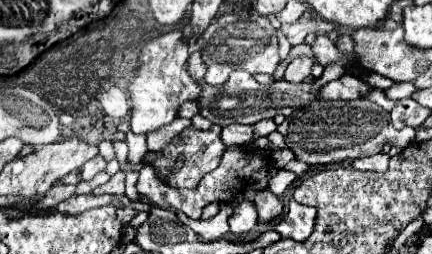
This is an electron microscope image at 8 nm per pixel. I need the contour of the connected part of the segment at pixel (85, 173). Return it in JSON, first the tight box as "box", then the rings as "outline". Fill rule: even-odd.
{"box":[82,155,106,181],"outline":[[[96,155],[94,159],[90,159],[90,161],[84,163],[84,167],[82,167],[82,179],[90,181],[100,169],[106,169],[106,161],[104,161],[102,155]]]}

